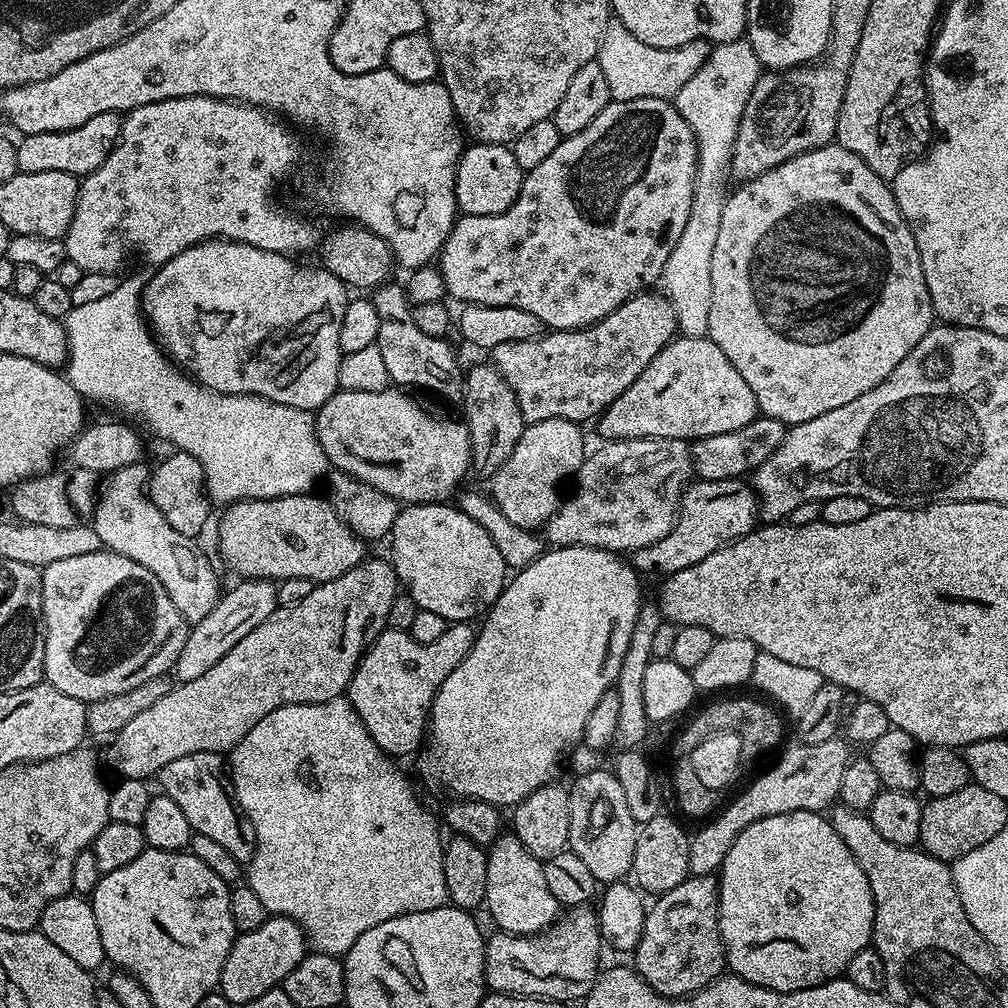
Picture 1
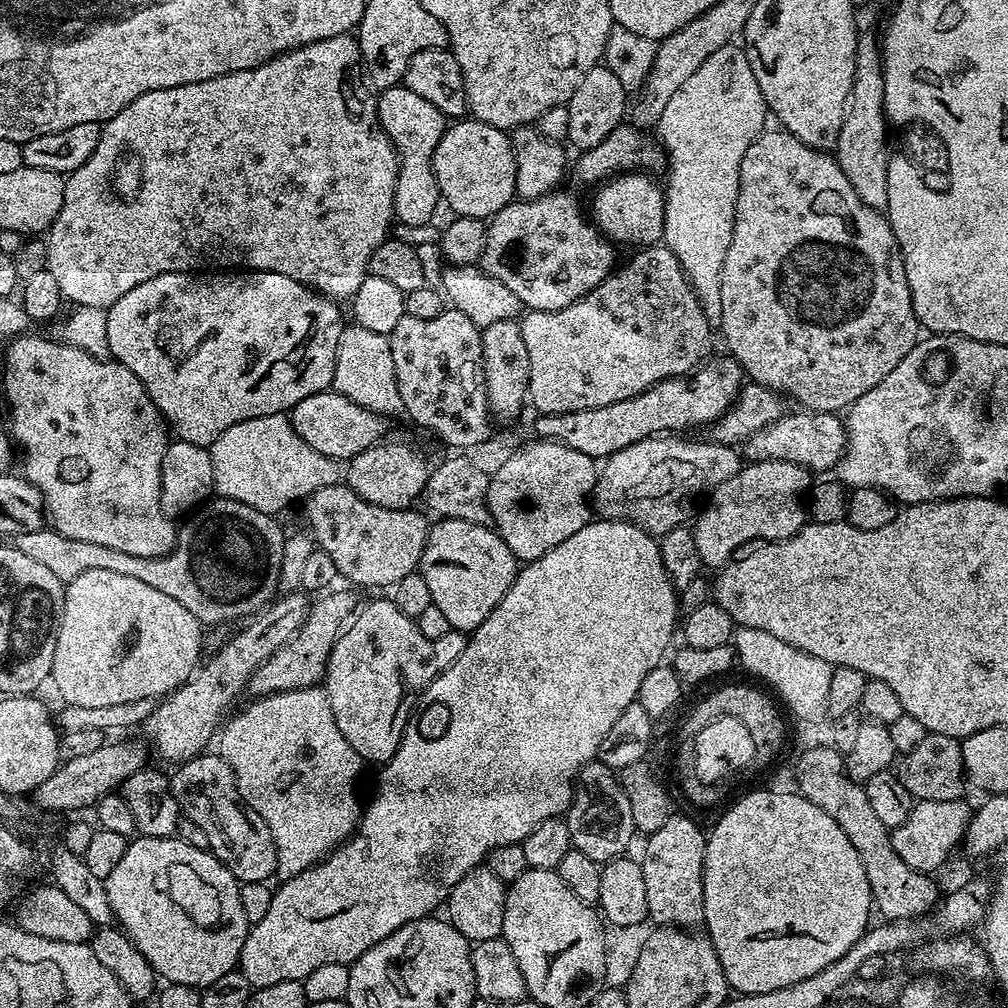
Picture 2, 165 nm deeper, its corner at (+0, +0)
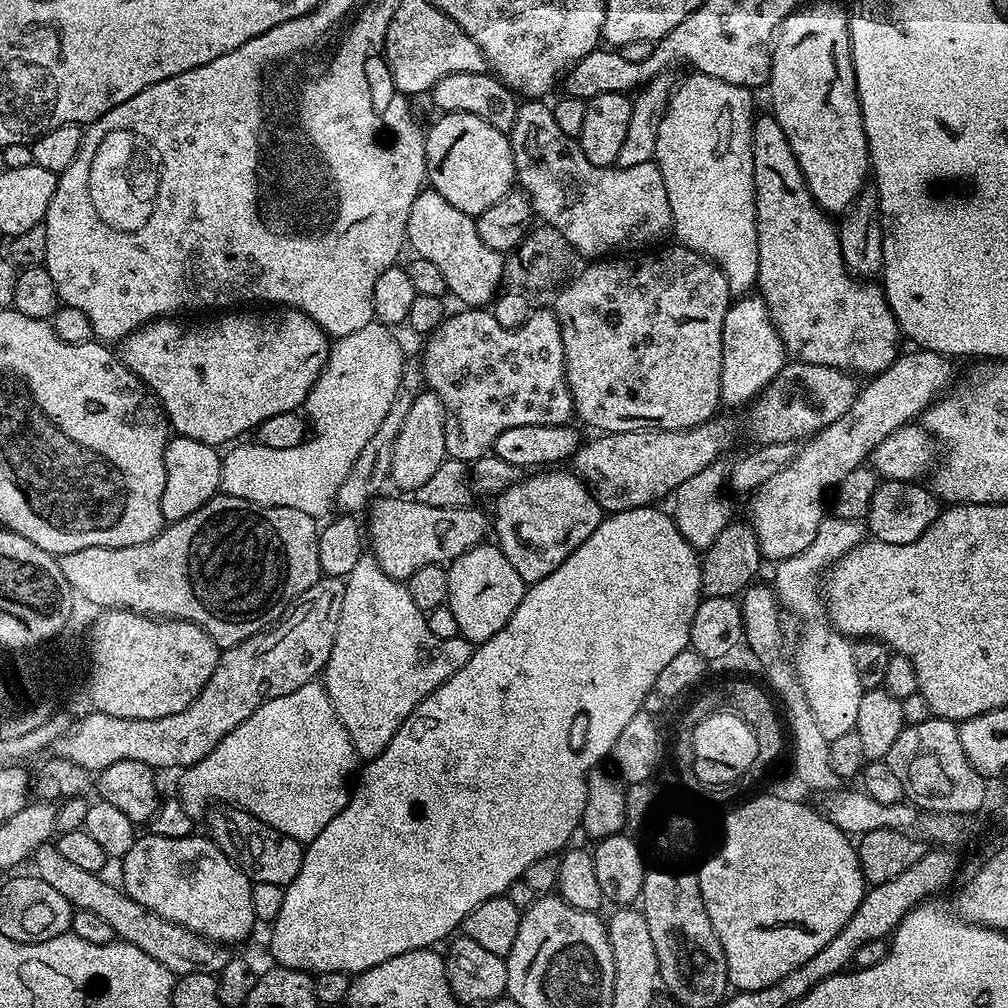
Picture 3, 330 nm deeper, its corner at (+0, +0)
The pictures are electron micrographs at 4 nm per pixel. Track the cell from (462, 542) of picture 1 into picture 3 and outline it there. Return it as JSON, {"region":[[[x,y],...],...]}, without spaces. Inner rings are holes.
{"region":[[[492,542],[475,544],[447,565],[448,599],[446,607],[458,622],[458,630],[473,646],[486,642],[510,622],[510,614],[518,610],[526,585],[523,578],[510,566],[510,558]]]}

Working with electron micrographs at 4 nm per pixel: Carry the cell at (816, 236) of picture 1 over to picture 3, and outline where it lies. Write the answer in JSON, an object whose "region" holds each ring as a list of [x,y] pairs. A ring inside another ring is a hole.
{"region":[[[770,114],[764,116],[757,115],[752,121],[752,161],[754,162],[754,194],[756,195],[756,229],[758,230],[758,266],[755,287],[758,289],[759,295],[762,297],[764,304],[768,308],[768,313],[772,319],[772,324],[778,330],[780,341],[784,343],[785,349],[789,353],[792,352],[797,361],[806,364],[825,364],[831,368],[843,368],[845,372],[853,374],[861,374],[860,372],[868,372],[867,374],[875,374],[886,370],[898,355],[900,340],[902,341],[902,333],[898,322],[894,318],[894,314],[890,310],[888,300],[884,296],[883,287],[879,283],[869,282],[864,278],[857,278],[849,272],[847,266],[844,265],[844,259],[840,253],[840,234],[835,223],[830,221],[829,213],[823,208],[816,205],[816,199],[810,194],[810,190],[804,181],[802,170],[798,166],[798,162],[794,158],[794,154],[790,150],[790,146],[786,142],[786,134],[782,134],[782,126],[778,126],[778,122]]]}

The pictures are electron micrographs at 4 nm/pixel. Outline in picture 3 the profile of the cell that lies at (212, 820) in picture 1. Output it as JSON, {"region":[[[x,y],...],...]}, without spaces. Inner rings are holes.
{"region":[[[216,806],[207,813],[207,820],[208,828],[212,831],[209,832],[211,839],[247,874],[253,884],[274,882],[287,886],[296,877],[298,870],[302,870],[305,845],[263,824],[243,808]]]}

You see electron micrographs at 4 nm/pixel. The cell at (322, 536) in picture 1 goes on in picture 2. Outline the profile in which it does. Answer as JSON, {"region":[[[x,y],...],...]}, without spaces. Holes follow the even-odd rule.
{"region":[[[337,482],[314,490],[314,494],[303,501],[302,508],[307,531],[314,537],[319,551],[334,558],[340,576],[350,583],[386,590],[398,582],[398,578],[406,578],[406,574],[419,569],[430,520],[416,512],[415,507],[390,510],[386,506],[374,506],[358,498],[347,483]]]}

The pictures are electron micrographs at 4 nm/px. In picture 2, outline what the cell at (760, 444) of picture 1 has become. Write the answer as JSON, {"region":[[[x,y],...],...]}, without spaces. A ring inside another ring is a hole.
{"region":[[[789,411],[774,422],[762,426],[762,430],[747,436],[742,441],[743,459],[748,462],[785,460],[813,473],[820,472],[816,474],[831,473],[846,451],[846,429],[841,417],[834,412],[795,411]]]}

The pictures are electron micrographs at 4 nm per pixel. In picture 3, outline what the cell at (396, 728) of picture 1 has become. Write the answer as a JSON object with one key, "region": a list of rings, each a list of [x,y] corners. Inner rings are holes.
{"region":[[[365,554],[358,558],[358,566],[350,570],[344,580],[342,610],[338,618],[338,634],[334,638],[334,650],[330,650],[328,665],[322,673],[322,683],[328,692],[330,702],[350,734],[357,757],[361,761],[373,760],[394,738],[402,722],[438,686],[442,686],[470,658],[473,645],[463,636],[454,638],[434,638],[430,634],[428,617],[410,598],[407,583],[390,578],[376,565],[376,558]]]}

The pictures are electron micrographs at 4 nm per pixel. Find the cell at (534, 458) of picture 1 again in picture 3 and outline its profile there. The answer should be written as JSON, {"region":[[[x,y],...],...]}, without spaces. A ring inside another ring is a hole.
{"region":[[[564,470],[533,471],[494,500],[494,536],[496,532],[498,547],[528,586],[553,572],[579,544],[594,534],[602,519],[602,510],[584,481],[571,470],[560,471]]]}

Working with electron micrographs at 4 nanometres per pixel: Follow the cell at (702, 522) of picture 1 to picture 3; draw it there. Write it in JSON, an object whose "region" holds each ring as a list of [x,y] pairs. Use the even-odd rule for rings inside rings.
{"region":[[[911,351],[905,356],[897,355],[886,370],[875,373],[869,379],[872,381],[857,391],[854,402],[840,418],[805,439],[795,449],[792,461],[756,488],[749,499],[753,500],[748,504],[746,520],[756,533],[760,555],[765,561],[779,562],[802,554],[818,534],[818,526],[826,515],[826,497],[836,483],[846,478],[850,470],[861,467],[878,442],[915,421],[937,399],[939,388],[949,383],[949,357],[939,356],[937,352]]]}

